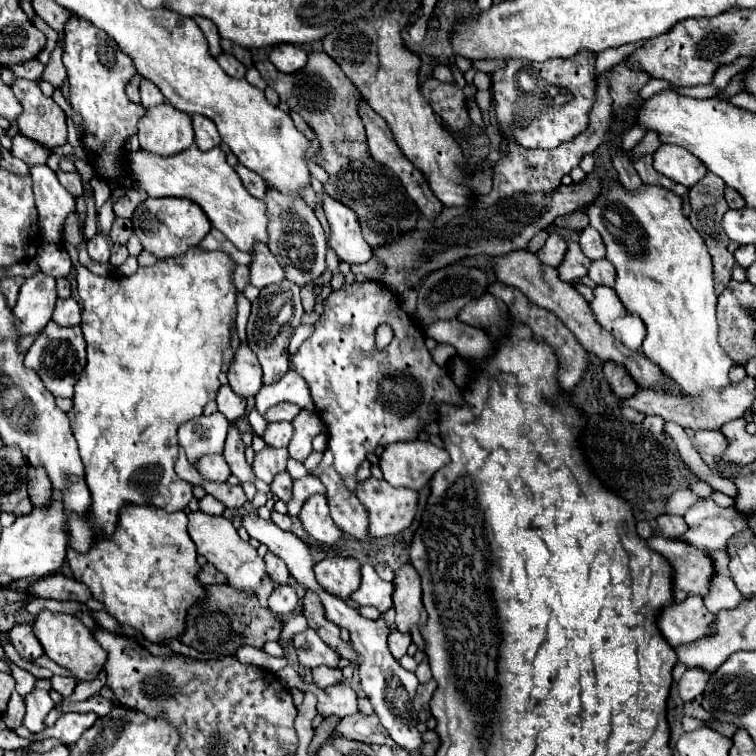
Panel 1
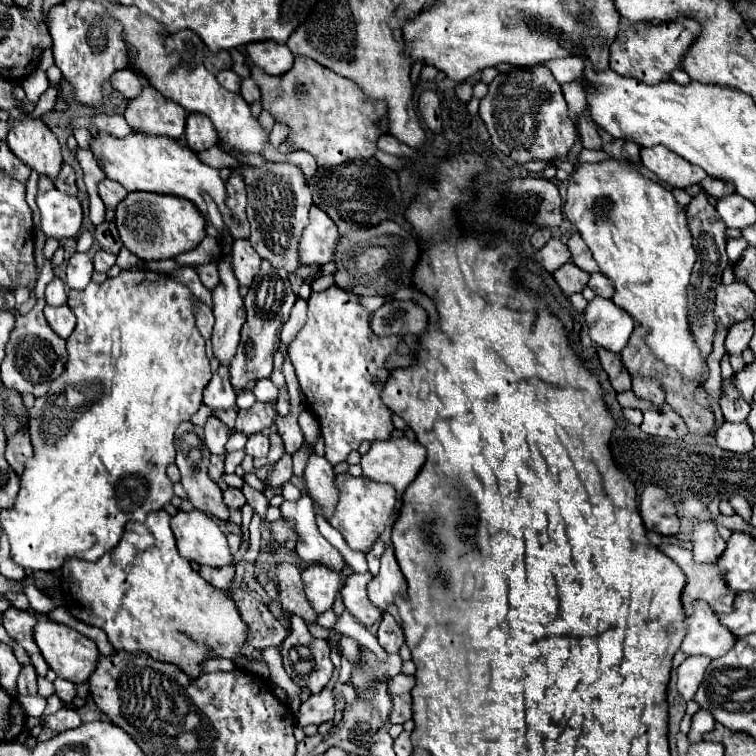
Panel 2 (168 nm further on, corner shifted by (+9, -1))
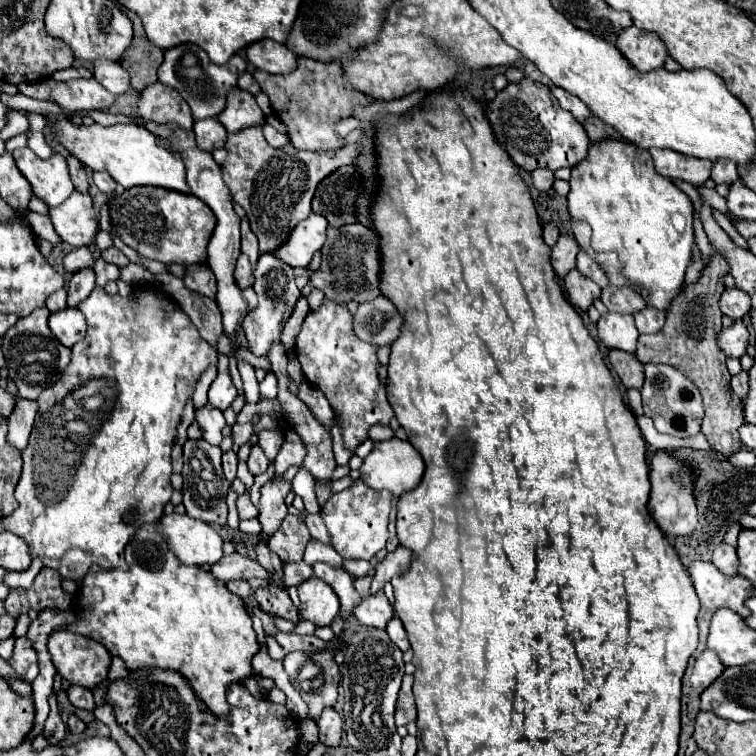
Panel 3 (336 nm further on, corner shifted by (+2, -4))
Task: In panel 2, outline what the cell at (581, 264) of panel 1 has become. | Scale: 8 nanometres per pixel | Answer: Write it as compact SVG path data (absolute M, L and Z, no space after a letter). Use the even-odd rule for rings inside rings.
M565 263L563 267L559 267L553 273L553 277L565 297L571 297L573 293L581 293L589 281L589 275L585 271L579 271L579 267L575 267L573 263Z

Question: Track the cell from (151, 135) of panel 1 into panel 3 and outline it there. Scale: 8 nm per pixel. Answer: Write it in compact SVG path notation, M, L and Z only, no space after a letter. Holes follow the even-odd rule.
M154 82L140 92L136 114L138 118L152 120L156 124L178 124L184 130L192 130L194 124L194 116L186 100L162 82Z

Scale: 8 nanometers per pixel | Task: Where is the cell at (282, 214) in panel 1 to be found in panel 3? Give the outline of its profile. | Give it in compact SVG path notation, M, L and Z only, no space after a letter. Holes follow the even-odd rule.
M258 124L254 128L242 128L228 134L224 148L228 150L228 158L222 164L224 182L234 200L246 210L250 226L258 236L260 254L272 254L278 250L278 246L282 246L282 242L286 242L286 238L290 238L294 226L310 216L310 202L318 182L326 178L328 172L352 164L352 160L358 156L359 145L348 144L338 152L306 152L294 148L292 144L276 150L266 142L262 124Z

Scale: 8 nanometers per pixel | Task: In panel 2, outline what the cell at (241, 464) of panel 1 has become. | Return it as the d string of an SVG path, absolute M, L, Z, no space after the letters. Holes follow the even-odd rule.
M209 417L207 423L203 425L205 429L205 443L211 453L225 453L225 443L229 439L229 429L223 425L217 417Z

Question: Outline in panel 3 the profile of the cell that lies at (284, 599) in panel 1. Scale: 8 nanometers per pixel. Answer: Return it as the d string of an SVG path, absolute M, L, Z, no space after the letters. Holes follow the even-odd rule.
M244 580L230 582L230 584L228 584L228 590L230 590L230 592L234 592L236 596L240 596L240 598L246 598L246 596L252 596L252 594L254 594L252 586L250 586L248 582L244 582Z

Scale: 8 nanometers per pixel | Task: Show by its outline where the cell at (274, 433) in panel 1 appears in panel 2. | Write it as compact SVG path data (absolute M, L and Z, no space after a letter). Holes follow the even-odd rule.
M255 433L247 439L247 445L245 445L245 451L257 459L257 457L265 457L267 451L269 451L269 437L261 435L261 433Z

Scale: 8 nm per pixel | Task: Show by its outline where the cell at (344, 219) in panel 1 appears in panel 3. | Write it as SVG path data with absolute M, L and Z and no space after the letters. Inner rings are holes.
M310 214L304 222L300 222L290 238L274 252L282 262L290 264L292 268L306 268L312 260L314 252L318 252L326 242L328 220L320 214Z

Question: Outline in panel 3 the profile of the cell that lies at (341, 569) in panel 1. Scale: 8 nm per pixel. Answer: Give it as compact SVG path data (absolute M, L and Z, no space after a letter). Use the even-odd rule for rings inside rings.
M314 576L298 586L298 596L300 596L300 616L304 620L314 622L316 626L330 626L334 616L338 616L340 612L338 596L326 582Z

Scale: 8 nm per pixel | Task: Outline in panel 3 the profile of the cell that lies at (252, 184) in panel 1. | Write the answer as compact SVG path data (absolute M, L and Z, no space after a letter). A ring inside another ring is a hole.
M242 218L242 222L240 222L240 232L242 232L242 252L248 254L252 266L256 266L260 252L258 252L256 234L250 230L250 222L248 222L248 218Z

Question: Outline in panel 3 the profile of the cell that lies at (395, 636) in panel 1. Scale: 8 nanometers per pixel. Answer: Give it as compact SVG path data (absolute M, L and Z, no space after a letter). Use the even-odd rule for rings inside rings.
M394 616L394 618L388 622L386 632L388 632L390 640L392 640L392 642L402 650L402 652L406 652L406 650L410 648L410 644L408 644L408 636L406 636L406 630L404 630L404 626L402 626L400 618L396 618L396 616Z

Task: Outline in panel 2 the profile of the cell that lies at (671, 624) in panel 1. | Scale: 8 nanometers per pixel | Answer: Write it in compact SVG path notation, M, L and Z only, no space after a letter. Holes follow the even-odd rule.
M695 601L693 609L695 613L687 617L689 631L681 643L681 651L687 655L719 659L735 645L737 637L719 621L717 613L707 603Z

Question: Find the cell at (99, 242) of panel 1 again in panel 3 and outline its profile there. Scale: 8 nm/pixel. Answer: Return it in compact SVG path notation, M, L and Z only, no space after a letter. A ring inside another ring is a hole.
M82 268L70 278L68 286L68 306L76 308L84 298L90 296L90 292L96 286L96 274L92 268Z

